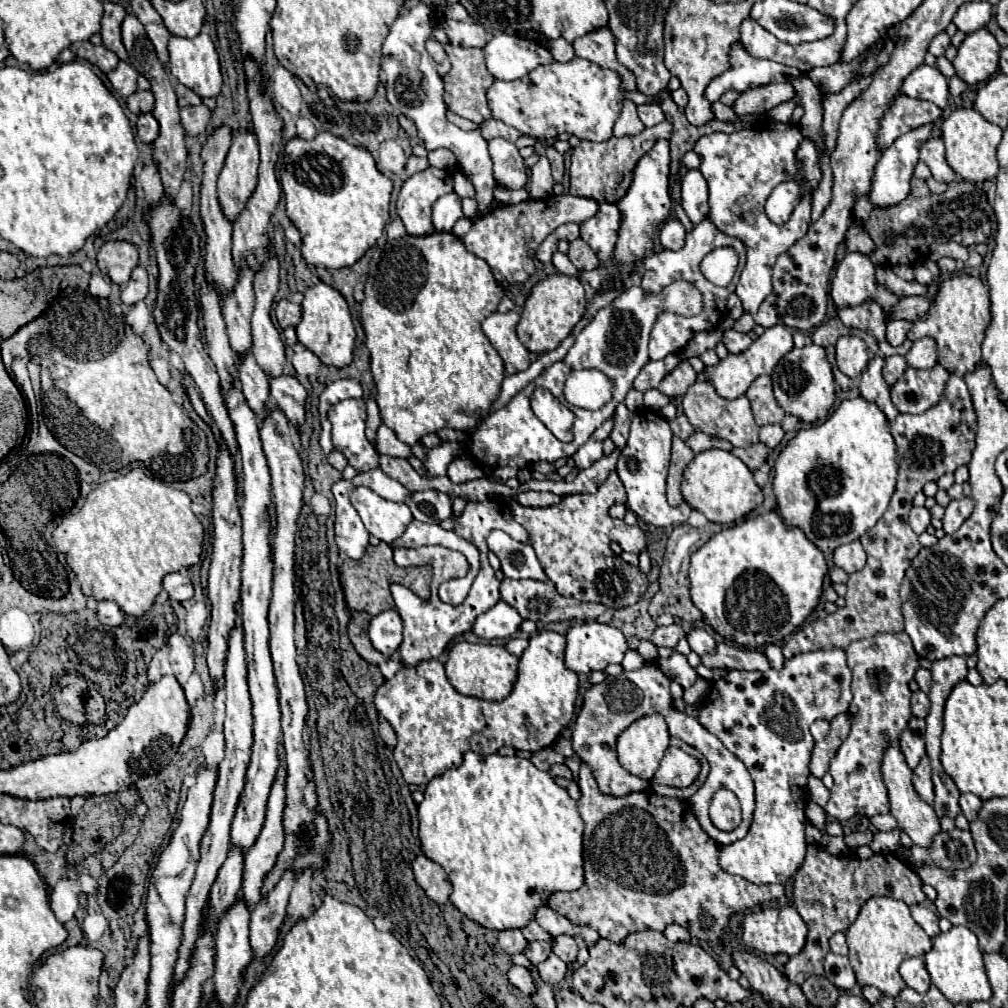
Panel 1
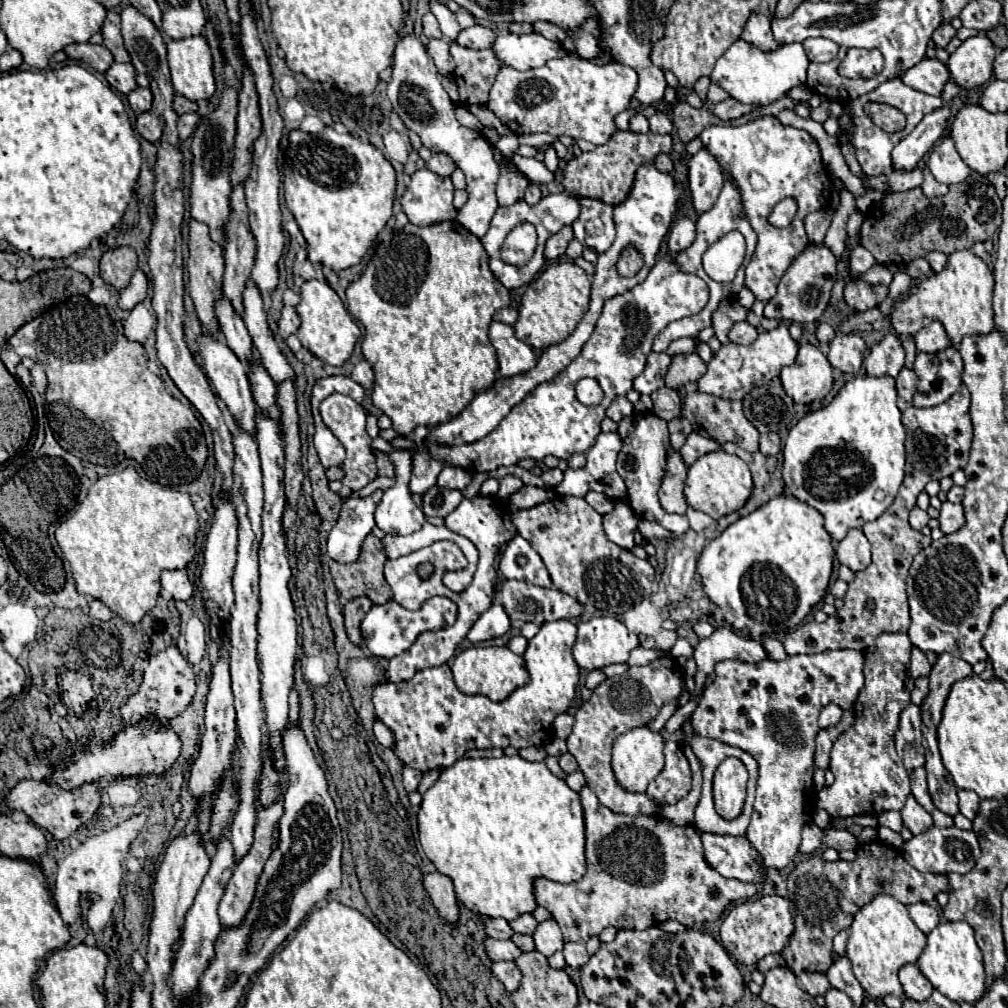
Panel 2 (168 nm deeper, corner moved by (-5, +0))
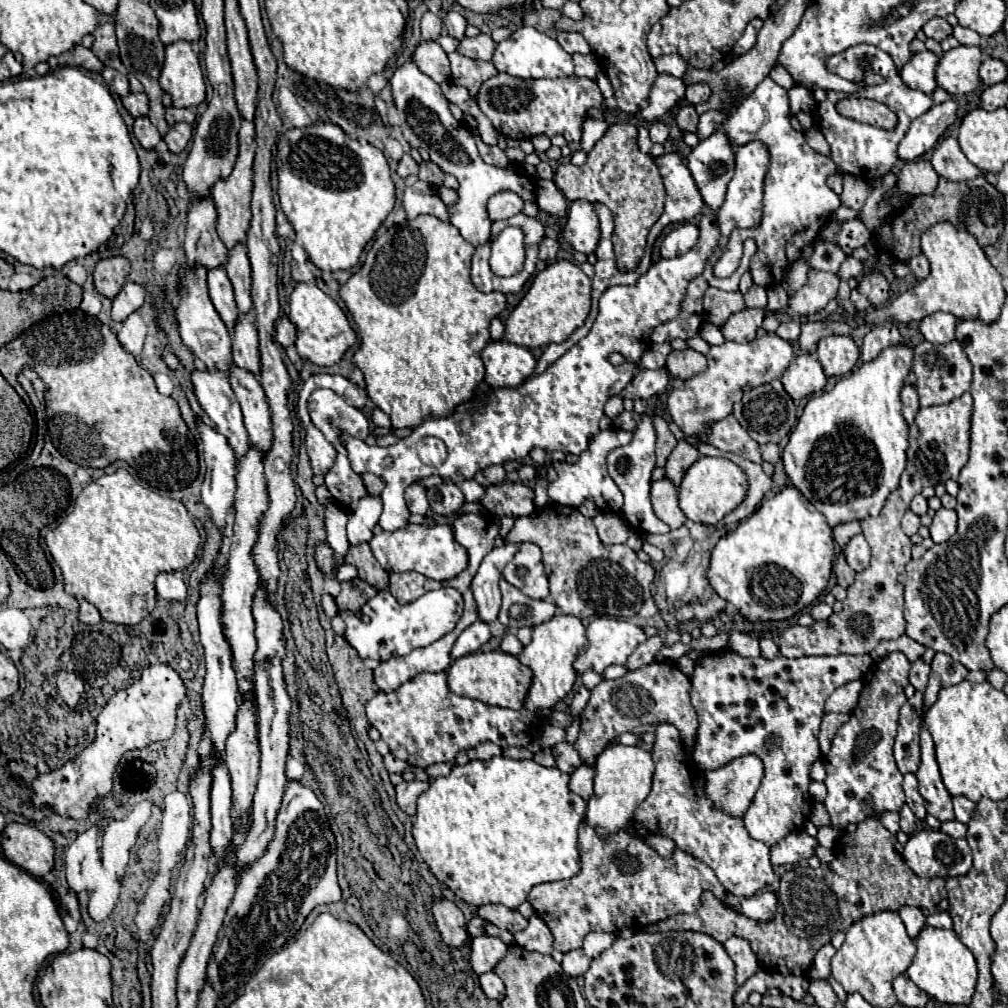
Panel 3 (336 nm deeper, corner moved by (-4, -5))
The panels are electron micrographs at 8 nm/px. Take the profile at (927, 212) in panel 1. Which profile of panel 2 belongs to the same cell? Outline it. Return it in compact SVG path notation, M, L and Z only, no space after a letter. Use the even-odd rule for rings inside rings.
M976 174L976 178L968 176L964 182L952 184L948 194L942 196L942 198L926 198L920 188L886 196L882 202L874 204L866 212L864 224L862 224L862 230L860 230L860 244L866 250L870 250L872 256L876 258L876 262L880 262L880 264L892 262L892 264L898 264L898 266L906 266L908 262L912 262L916 258L922 258L930 250L950 254L954 250L970 248L974 242L990 240L1000 230L1000 224L1002 224L1002 200L998 198L990 180L986 176Z

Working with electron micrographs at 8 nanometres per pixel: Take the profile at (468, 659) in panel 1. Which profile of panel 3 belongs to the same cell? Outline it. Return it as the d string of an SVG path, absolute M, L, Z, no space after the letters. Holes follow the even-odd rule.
M503 651L469 653L469 655L453 661L453 665L449 667L449 673L447 673L447 681L449 681L449 689L455 695L477 699L487 705L519 709L523 705L523 699L531 685L531 671L529 671L529 667L521 665L515 655L503 653Z

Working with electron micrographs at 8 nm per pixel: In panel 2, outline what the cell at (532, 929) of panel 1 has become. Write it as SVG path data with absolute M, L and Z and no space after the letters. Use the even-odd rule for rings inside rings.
M520 914L514 922L508 922L508 924L510 924L510 928L512 928L514 932L520 932L520 934L532 934L538 922L536 922L536 918L534 918L532 914Z

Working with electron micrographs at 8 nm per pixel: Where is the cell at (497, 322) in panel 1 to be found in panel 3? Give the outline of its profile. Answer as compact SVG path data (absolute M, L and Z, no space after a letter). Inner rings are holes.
M505 339L491 341L483 349L481 359L487 369L485 383L491 387L519 387L535 369L535 357L531 351Z

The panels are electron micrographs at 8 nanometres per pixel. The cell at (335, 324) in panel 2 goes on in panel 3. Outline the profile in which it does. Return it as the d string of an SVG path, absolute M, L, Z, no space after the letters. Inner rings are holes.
M297 283L295 285L295 289L289 297L289 319L297 327L295 347L297 347L299 357L307 359L315 365L321 365L321 367L339 363L339 359L345 355L345 351L357 339L343 309L313 283Z

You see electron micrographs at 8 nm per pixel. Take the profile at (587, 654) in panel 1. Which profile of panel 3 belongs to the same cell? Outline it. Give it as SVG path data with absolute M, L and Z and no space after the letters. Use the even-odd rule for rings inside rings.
M597 617L587 625L587 649L575 659L575 671L603 673L609 665L623 665L647 637L641 627L623 619Z

